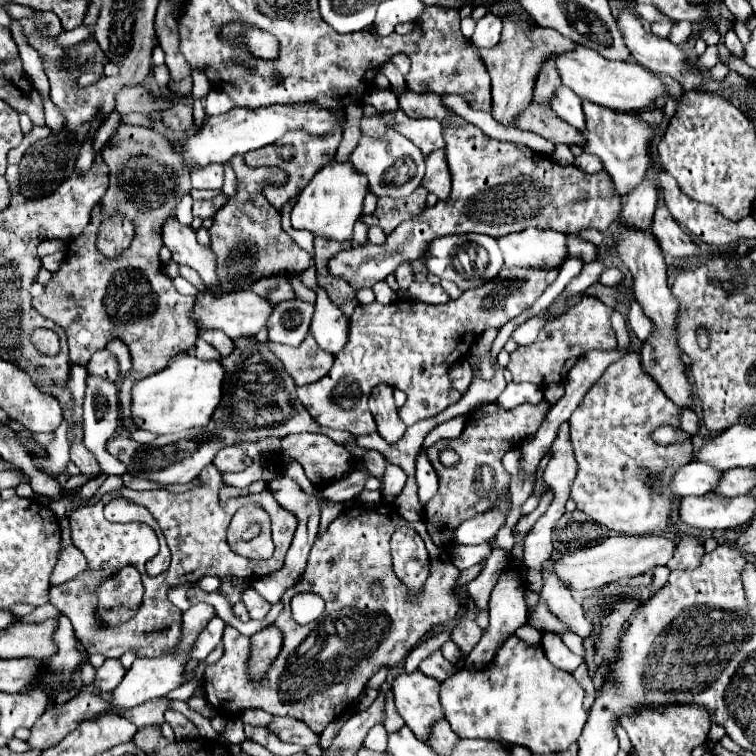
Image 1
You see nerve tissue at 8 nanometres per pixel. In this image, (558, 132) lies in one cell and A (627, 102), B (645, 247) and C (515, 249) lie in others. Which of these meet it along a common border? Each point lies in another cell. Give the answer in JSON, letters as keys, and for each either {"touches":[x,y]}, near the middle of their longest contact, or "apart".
{"A":"apart","B":"apart","C":"apart"}

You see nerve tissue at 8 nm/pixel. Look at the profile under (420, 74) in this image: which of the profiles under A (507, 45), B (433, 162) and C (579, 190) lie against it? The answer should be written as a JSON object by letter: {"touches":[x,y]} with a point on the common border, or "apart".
{"A":{"touches":[490,78]},"B":"apart","C":{"touches":[424,92]}}

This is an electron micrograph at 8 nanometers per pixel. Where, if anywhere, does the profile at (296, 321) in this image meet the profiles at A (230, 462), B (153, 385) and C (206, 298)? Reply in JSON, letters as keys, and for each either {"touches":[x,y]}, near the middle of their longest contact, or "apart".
{"A":"apart","B":"apart","C":{"touches":[270,314]}}

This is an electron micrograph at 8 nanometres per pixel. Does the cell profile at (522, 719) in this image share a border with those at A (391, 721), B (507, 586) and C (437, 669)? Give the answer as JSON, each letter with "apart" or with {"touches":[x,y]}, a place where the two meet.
{"A":"apart","B":{"touches":[492,657]},"C":{"touches":[448,677]}}

